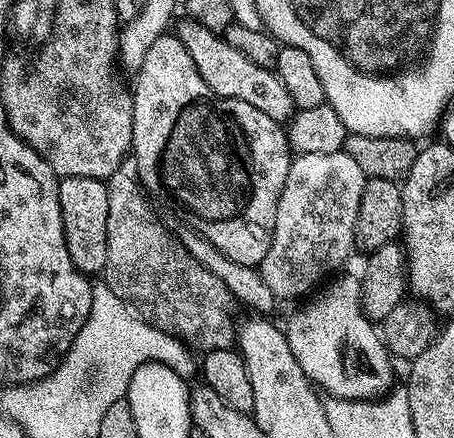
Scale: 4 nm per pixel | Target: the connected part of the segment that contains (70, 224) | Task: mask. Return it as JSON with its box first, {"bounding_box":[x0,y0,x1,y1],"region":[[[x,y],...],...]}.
{"bounding_box":[58,177,108,277],"region":[[[62,177],[58,180],[60,213],[64,221],[64,237],[68,251],[78,271],[87,277],[105,272],[108,261],[108,189],[106,183],[92,177]]]}

